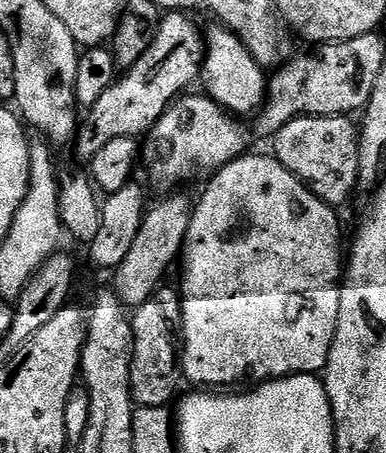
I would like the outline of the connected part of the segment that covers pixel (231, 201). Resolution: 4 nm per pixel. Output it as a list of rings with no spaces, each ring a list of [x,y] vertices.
[[[254,152],[248,153],[246,156],[234,158],[228,166],[222,166],[220,170],[214,171],[211,184],[207,188],[207,192],[202,196],[201,202],[197,202],[195,209],[192,211],[192,222],[190,230],[187,233],[187,243],[183,246],[181,255],[181,266],[183,262],[183,286],[181,285],[181,297],[183,299],[183,377],[189,383],[196,382],[199,388],[235,388],[238,382],[251,382],[247,384],[262,384],[272,378],[286,378],[289,374],[313,374],[318,375],[320,372],[326,371],[327,361],[329,360],[329,352],[331,346],[335,343],[335,329],[337,328],[337,316],[339,315],[339,292],[341,289],[341,275],[345,270],[345,250],[339,247],[339,218],[336,207],[331,206],[325,200],[321,200],[314,192],[306,186],[300,178],[293,176],[293,172],[289,172],[289,168],[285,168],[274,156],[262,158]]]

